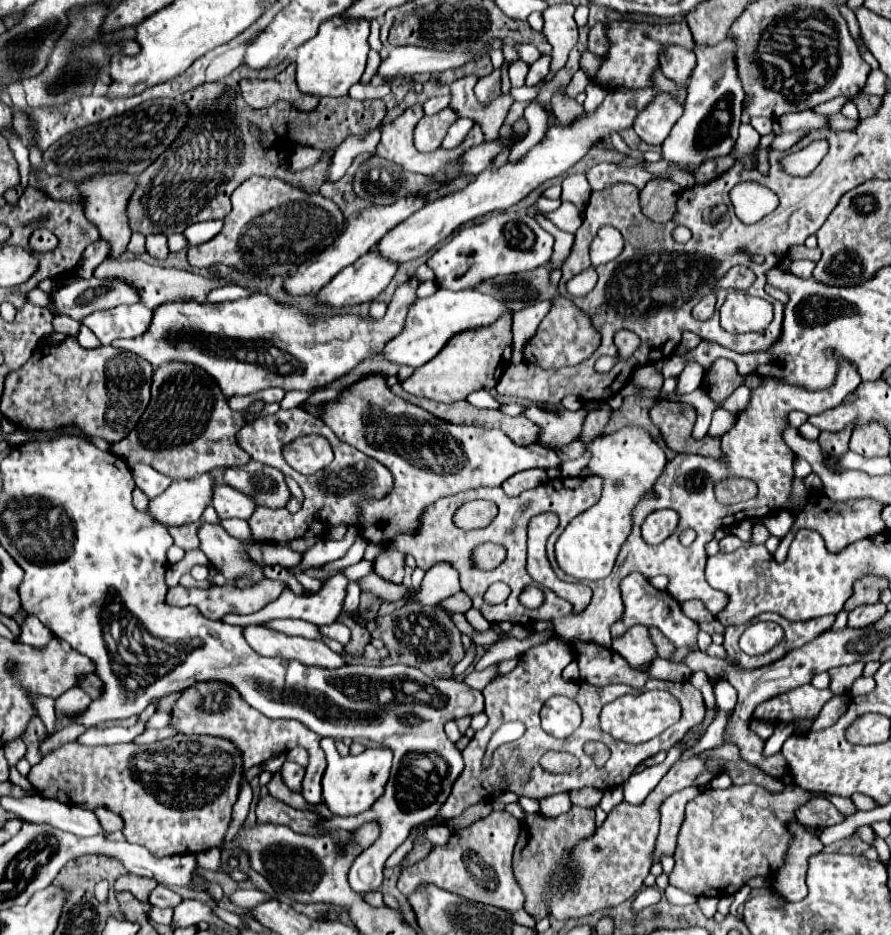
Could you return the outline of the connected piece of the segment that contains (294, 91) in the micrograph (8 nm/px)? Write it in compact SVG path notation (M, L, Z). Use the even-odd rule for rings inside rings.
M289 63L281 75L275 79L242 79L239 82L240 90L243 91L243 99L249 107L261 109L269 107L275 101L289 101L297 109L315 109L319 103L319 97L309 97L307 93L301 93L295 81L295 65Z

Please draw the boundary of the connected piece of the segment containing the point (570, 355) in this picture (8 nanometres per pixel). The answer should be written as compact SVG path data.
M557 297L528 345L523 349L523 361L539 365L541 369L561 369L579 365L581 361L591 357L601 345L601 333L593 327L591 317L585 311L577 309L569 299Z

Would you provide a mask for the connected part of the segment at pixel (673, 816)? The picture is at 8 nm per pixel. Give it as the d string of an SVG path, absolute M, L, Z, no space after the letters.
M687 787L675 795L671 795L663 805L661 805L661 831L657 837L657 847L653 861L657 863L661 855L673 855L675 851L675 839L681 827L681 821L685 819L685 805L697 795L701 789L697 787Z

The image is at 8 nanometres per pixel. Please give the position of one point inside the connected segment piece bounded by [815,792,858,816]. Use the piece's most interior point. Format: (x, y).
(845, 805)

